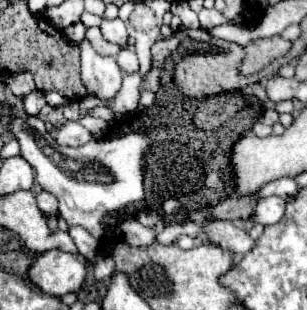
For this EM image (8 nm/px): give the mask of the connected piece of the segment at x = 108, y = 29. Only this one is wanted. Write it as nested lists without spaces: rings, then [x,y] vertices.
[[[115,18],[115,20],[103,20],[101,22],[101,34],[107,42],[113,42],[121,48],[127,48],[127,40],[129,40],[129,34],[127,34],[127,28],[125,24]]]

